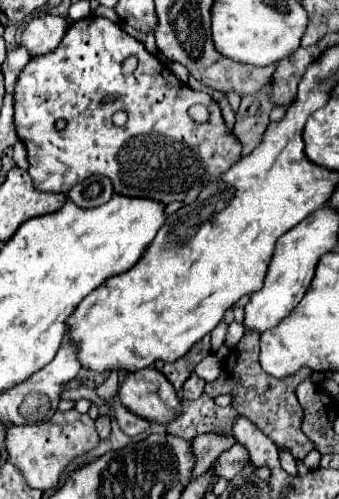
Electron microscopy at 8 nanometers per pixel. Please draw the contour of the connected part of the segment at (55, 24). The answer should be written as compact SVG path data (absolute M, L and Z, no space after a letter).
M39 16L33 18L23 34L21 34L21 46L27 48L31 56L43 56L45 52L51 52L59 46L61 36L67 32L67 22L61 16Z

